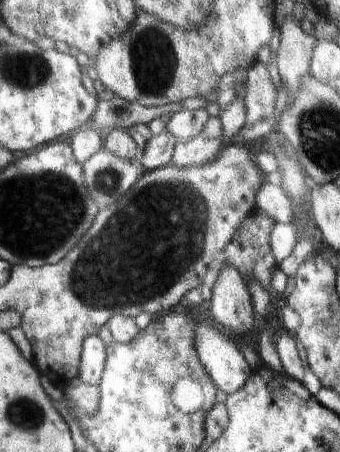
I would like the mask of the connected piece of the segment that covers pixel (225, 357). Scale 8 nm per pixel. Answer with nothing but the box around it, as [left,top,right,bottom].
[195,320,252,395]

